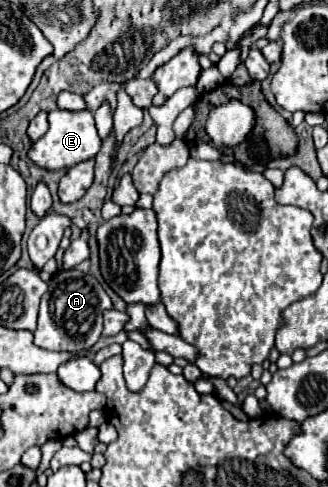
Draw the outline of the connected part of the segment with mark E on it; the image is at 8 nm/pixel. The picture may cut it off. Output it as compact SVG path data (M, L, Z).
M53 110L49 112L49 130L43 138L39 138L27 152L27 158L43 168L43 170L61 170L61 168L71 168L83 160L95 158L95 154L101 148L101 138L97 136L95 120L91 110L83 112L69 112L69 110Z

